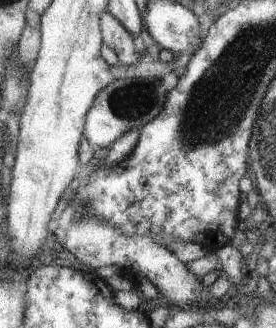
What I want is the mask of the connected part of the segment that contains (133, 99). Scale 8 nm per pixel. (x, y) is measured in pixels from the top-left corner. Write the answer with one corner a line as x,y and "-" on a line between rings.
132,78
112,81
94,99
90,111
86,113
84,138
96,149
110,147
118,137
130,129
142,129
146,123
156,119
166,103
168,89
159,78

